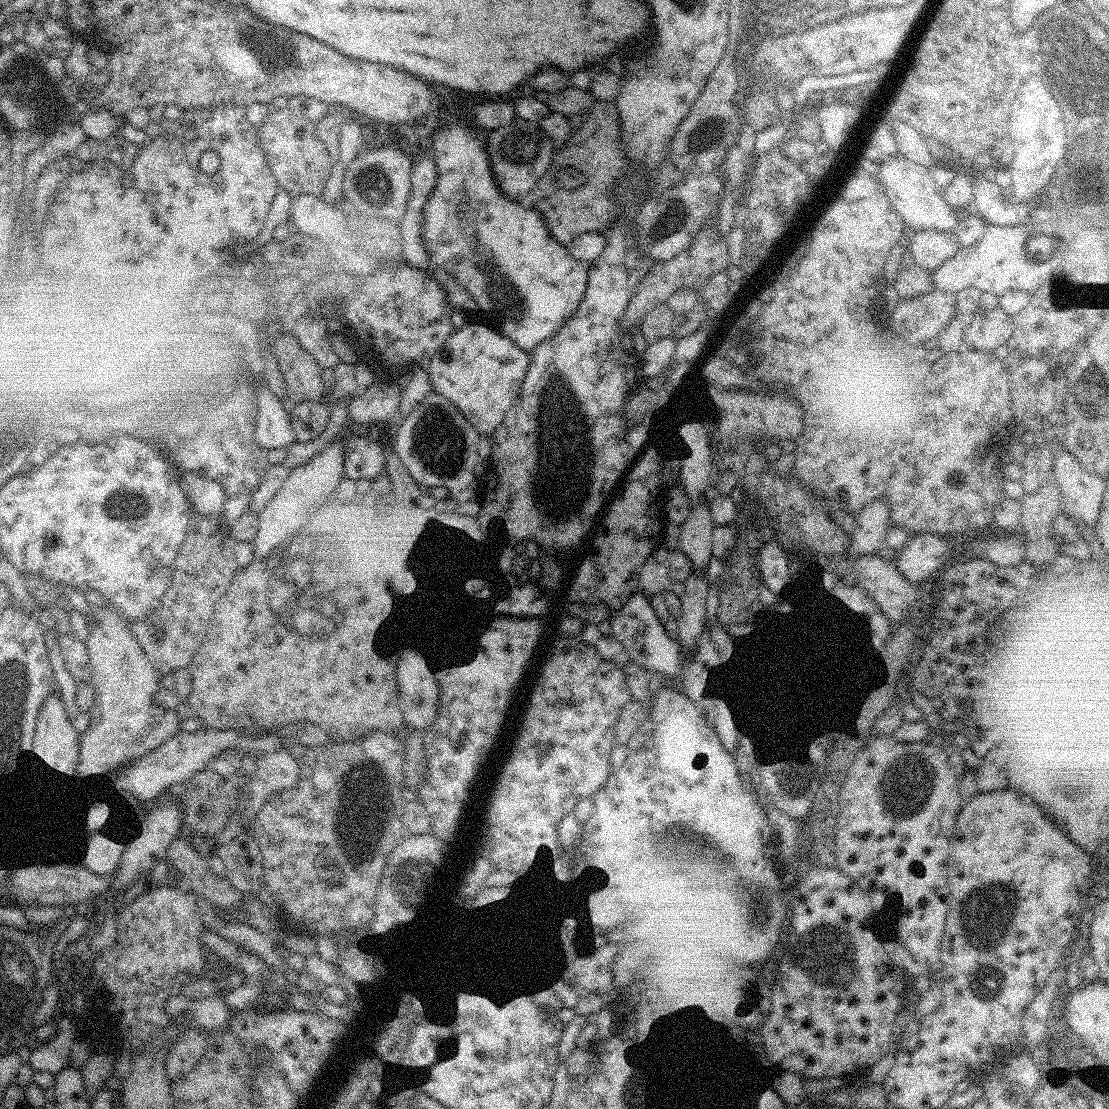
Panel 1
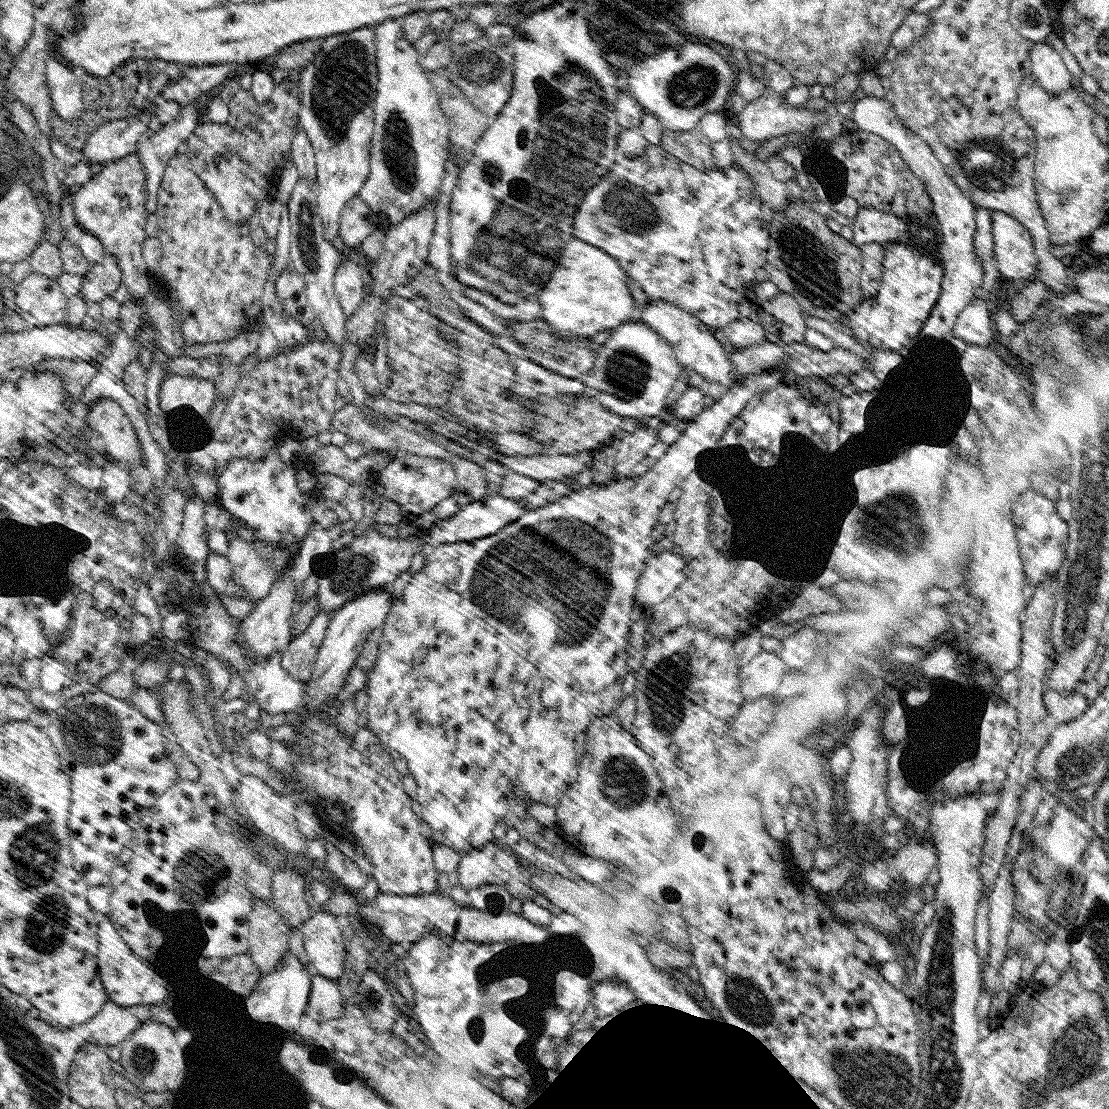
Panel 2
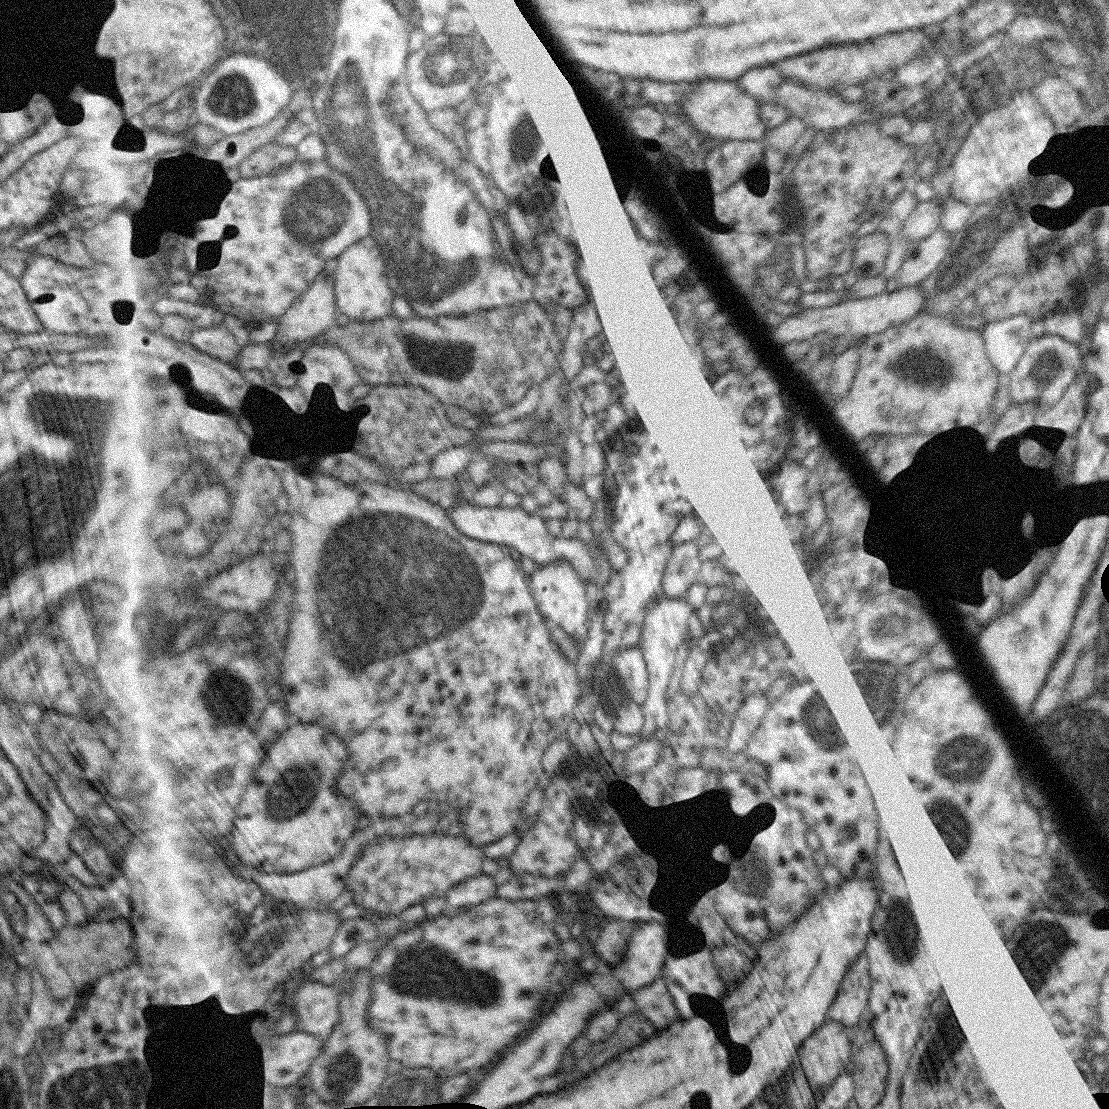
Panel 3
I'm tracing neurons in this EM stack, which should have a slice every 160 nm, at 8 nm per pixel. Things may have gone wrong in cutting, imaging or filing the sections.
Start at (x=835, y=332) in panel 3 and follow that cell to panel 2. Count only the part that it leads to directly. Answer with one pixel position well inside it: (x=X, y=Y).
(x=26, y=349)

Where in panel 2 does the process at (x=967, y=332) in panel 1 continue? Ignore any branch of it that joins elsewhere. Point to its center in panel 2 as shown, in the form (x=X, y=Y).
(x=41, y=303)

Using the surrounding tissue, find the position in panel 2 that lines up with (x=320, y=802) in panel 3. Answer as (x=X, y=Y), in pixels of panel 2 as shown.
(x=598, y=782)

